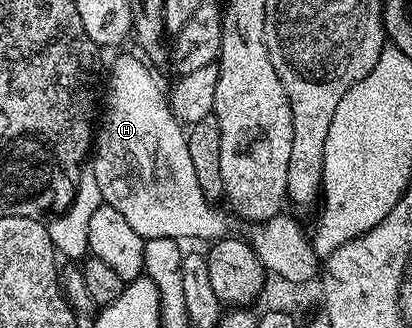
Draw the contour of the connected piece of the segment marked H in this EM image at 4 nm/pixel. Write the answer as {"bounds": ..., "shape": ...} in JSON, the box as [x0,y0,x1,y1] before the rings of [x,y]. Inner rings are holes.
{"bounds":[90,57,229,240],"shape":[[[139,57],[120,58],[108,74],[108,95],[103,95],[102,115],[94,138],[90,168],[107,205],[118,208],[130,228],[145,240],[166,236],[177,240],[208,238],[219,240],[229,233],[227,209],[219,210],[213,199],[205,198],[190,161],[190,148],[185,127],[172,112],[165,91],[160,91],[156,78]]]}

